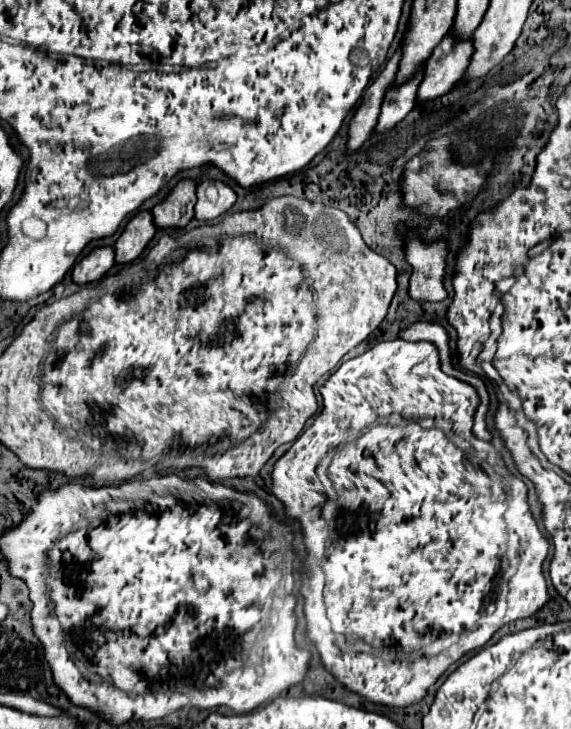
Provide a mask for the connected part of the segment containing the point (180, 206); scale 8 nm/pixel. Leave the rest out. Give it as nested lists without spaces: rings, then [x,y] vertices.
[[[181,181],[169,197],[153,209],[153,221],[159,229],[183,229],[193,219],[195,183]]]

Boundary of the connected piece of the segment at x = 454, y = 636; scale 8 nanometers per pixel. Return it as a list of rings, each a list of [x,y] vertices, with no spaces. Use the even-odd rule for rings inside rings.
[[[393,339],[393,341],[385,341],[385,343],[377,343],[377,345],[375,345],[375,347],[371,347],[371,349],[369,349],[369,351],[365,351],[365,353],[363,353],[363,355],[361,355],[361,357],[353,357],[353,359],[349,359],[349,361],[347,361],[347,363],[343,363],[343,365],[341,365],[341,367],[339,367],[339,369],[337,369],[337,371],[335,371],[335,373],[333,373],[333,375],[331,375],[331,377],[329,377],[329,381],[327,381],[327,383],[325,383],[325,385],[323,385],[323,387],[321,387],[321,397],[323,397],[323,409],[321,409],[321,413],[319,413],[319,415],[317,415],[317,417],[315,417],[315,419],[313,419],[313,423],[311,423],[311,425],[309,425],[309,427],[307,427],[307,429],[305,429],[305,431],[303,431],[303,435],[301,435],[301,437],[299,437],[299,439],[297,439],[297,441],[295,441],[295,443],[293,443],[293,445],[291,445],[291,449],[289,449],[289,451],[287,451],[287,453],[285,453],[285,455],[283,455],[283,457],[281,457],[281,459],[279,459],[279,461],[277,461],[277,465],[275,465],[275,469],[273,469],[273,489],[277,489],[277,491],[279,491],[279,493],[275,493],[275,497],[277,497],[277,499],[279,499],[279,501],[283,501],[283,503],[285,503],[285,507],[287,507],[287,517],[291,517],[291,519],[295,519],[295,521],[299,521],[299,523],[301,523],[301,527],[303,527],[303,533],[305,533],[305,545],[307,545],[307,551],[309,551],[309,555],[307,555],[307,561],[305,561],[305,571],[307,571],[307,575],[305,575],[305,579],[303,579],[303,587],[301,587],[301,593],[303,593],[303,597],[305,597],[305,617],[307,617],[307,637],[309,637],[309,639],[311,639],[311,641],[313,641],[313,643],[315,643],[315,646],[316,646],[316,648],[317,648],[317,651],[319,651],[319,655],[321,655],[321,661],[323,661],[323,665],[325,665],[325,669],[327,669],[327,671],[331,671],[331,673],[333,673],[333,675],[335,675],[335,679],[339,679],[339,681],[341,681],[341,683],[343,683],[343,685],[345,685],[345,687],[347,687],[347,689],[349,689],[349,691],[353,691],[353,693],[359,693],[359,695],[361,695],[361,697],[365,697],[365,699],[369,699],[369,701],[375,701],[375,703],[381,703],[381,705],[389,705],[389,707],[407,707],[407,705],[413,705],[413,703],[419,703],[419,701],[421,701],[421,699],[423,699],[423,697],[425,697],[425,693],[427,693],[427,689],[429,689],[429,687],[431,687],[431,685],[433,685],[433,683],[435,683],[435,681],[437,681],[437,679],[439,679],[439,677],[441,677],[441,675],[443,675],[443,671],[445,671],[445,669],[447,669],[447,667],[449,667],[449,665],[451,665],[451,663],[455,663],[455,661],[457,661],[457,659],[459,659],[459,657],[461,657],[461,655],[465,655],[465,653],[470,653],[470,652],[471,652],[471,651],[475,651],[475,650],[476,650],[476,651],[477,651],[477,650],[479,650],[479,649],[481,649],[481,648],[482,648],[482,647],[483,647],[483,646],[485,646],[485,645],[486,645],[486,644],[487,644],[487,641],[489,641],[489,639],[491,639],[491,638],[492,638],[492,636],[493,636],[493,635],[494,635],[494,634],[495,634],[495,632],[497,632],[497,631],[498,631],[498,630],[499,630],[499,629],[500,629],[500,628],[501,628],[501,627],[503,627],[503,626],[504,626],[504,625],[506,625],[506,624],[509,624],[509,623],[512,623],[512,622],[514,622],[514,621],[515,621],[515,619],[523,619],[523,617],[529,617],[529,615],[533,615],[533,613],[535,613],[535,611],[539,611],[539,609],[541,609],[541,607],[543,607],[543,605],[545,605],[545,603],[547,603],[547,601],[549,601],[549,593],[547,593],[547,589],[545,589],[545,579],[543,579],[543,569],[541,569],[541,565],[543,565],[543,561],[545,561],[545,557],[547,557],[547,551],[549,551],[549,543],[547,543],[547,539],[545,539],[545,537],[543,537],[543,535],[541,535],[541,533],[539,533],[539,529],[537,529],[537,523],[535,523],[535,519],[533,519],[533,517],[531,517],[531,513],[529,513],[529,505],[528,505],[528,502],[527,502],[527,487],[525,487],[525,483],[523,483],[523,481],[521,481],[521,479],[517,479],[517,477],[513,477],[513,475],[511,475],[511,472],[510,472],[510,471],[509,471],[509,470],[508,470],[508,469],[505,469],[505,465],[503,465],[503,461],[501,461],[501,457],[499,457],[499,455],[497,455],[497,451],[495,451],[495,448],[494,448],[494,447],[493,447],[493,446],[491,446],[491,445],[489,445],[489,443],[483,443],[483,441],[479,441],[479,439],[475,439],[475,437],[473,437],[473,433],[471,433],[471,423],[473,423],[473,411],[475,411],[475,409],[477,409],[477,403],[479,403],[479,399],[477,399],[477,393],[475,393],[475,389],[473,389],[473,387],[471,387],[471,385],[467,385],[467,383],[463,383],[463,381],[459,381],[459,379],[455,379],[455,377],[449,377],[449,375],[445,375],[445,373],[443,373],[443,371],[441,371],[441,365],[439,365],[439,357],[437,357],[437,349],[435,349],[435,347],[433,347],[433,345],[431,345],[431,343],[427,343],[427,341],[419,341],[419,343],[409,343],[409,341],[403,341],[403,339]],[[393,413],[397,413],[397,415],[401,415],[401,417],[405,417],[405,419],[425,419],[425,417],[430,417],[430,418],[432,418],[432,419],[433,419],[433,421],[434,421],[434,425],[435,425],[435,429],[423,429],[423,427],[421,427],[421,423],[417,423],[417,427],[409,427],[409,425],[405,425],[405,427],[395,427],[395,425],[377,425],[377,423],[385,423],[385,419],[387,419],[387,417],[391,417],[391,415],[393,415]],[[359,433],[363,433],[363,437],[361,437],[361,439],[359,439],[359,441],[357,441],[357,443],[355,443],[355,445],[351,445],[351,443],[347,443],[347,441],[349,441],[349,439],[353,439],[353,437],[355,437],[355,435],[359,435]],[[331,449],[337,449],[337,453],[335,453],[335,457],[333,457],[333,461],[331,461],[331,465],[329,465],[329,477],[331,477],[331,479],[333,479],[333,483],[335,483],[335,489],[337,489],[337,491],[339,491],[339,513],[337,513],[337,533],[339,533],[339,535],[341,535],[341,541],[339,541],[339,549],[333,549],[333,551],[329,551],[329,557],[327,557],[327,555],[326,555],[326,549],[327,549],[327,546],[328,546],[328,541],[330,541],[330,538],[331,538],[331,537],[330,537],[330,534],[331,534],[331,532],[332,532],[332,530],[331,530],[331,528],[329,528],[329,527],[330,527],[330,526],[329,526],[329,524],[328,524],[328,523],[327,523],[327,521],[325,521],[325,520],[324,520],[324,519],[321,519],[321,517],[319,517],[319,511],[321,511],[321,505],[323,505],[323,503],[325,503],[325,501],[327,501],[327,497],[325,497],[325,487],[323,487],[323,485],[321,485],[321,481],[319,481],[319,479],[317,479],[317,473],[315,473],[315,467],[317,467],[317,465],[319,465],[319,461],[321,461],[321,459],[323,459],[323,457],[325,457],[325,455],[327,455],[327,453],[329,453],[329,451],[331,451]],[[275,479],[283,479],[283,481],[281,481],[281,483],[283,483],[283,487],[275,487],[275,483],[277,483],[277,481],[275,481]],[[331,625],[333,625],[333,631],[335,631],[335,633],[339,633],[339,635],[341,635],[341,636],[343,636],[343,638],[345,638],[345,640],[346,640],[346,643],[347,643],[347,644],[348,644],[348,645],[350,645],[350,646],[356,646],[356,645],[365,645],[365,651],[363,651],[363,652],[361,652],[361,651],[358,651],[358,652],[357,652],[357,653],[341,653],[341,651],[337,651],[337,647],[339,647],[339,645],[337,645],[337,643],[336,643],[336,639],[337,639],[337,638],[336,638],[336,637],[337,637],[337,635],[336,635],[336,634],[335,634],[335,633],[334,633],[334,632],[333,632],[333,631],[332,631],[332,629],[331,629]]]

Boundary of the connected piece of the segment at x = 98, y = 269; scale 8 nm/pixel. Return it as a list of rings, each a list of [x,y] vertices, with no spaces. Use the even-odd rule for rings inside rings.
[[[111,247],[95,249],[91,255],[81,259],[73,267],[71,279],[77,285],[87,285],[87,283],[99,281],[111,267],[113,267],[113,249]]]

